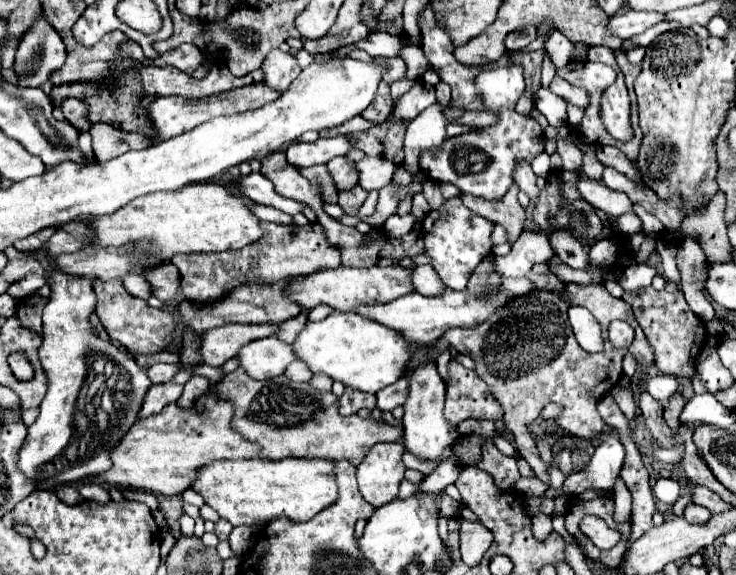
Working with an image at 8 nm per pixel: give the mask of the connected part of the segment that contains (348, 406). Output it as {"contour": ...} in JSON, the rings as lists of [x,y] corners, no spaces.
{"contour":[[[346,387],[344,395],[340,397],[340,413],[342,415],[354,415],[362,407],[374,409],[376,407],[376,397],[370,395],[370,393],[362,393],[362,391],[356,391],[352,387]]]}

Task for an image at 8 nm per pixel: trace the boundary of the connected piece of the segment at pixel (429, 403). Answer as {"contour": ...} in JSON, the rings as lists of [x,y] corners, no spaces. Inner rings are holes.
{"contour":[[[424,363],[412,373],[410,395],[404,403],[404,449],[420,459],[434,463],[438,463],[444,451],[460,439],[458,429],[444,419],[444,395],[446,387],[434,363]]]}

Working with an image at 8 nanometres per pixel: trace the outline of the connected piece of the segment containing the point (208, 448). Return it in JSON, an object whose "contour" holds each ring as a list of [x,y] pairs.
{"contour":[[[214,385],[200,395],[190,409],[170,403],[164,411],[136,421],[130,433],[126,433],[126,437],[118,443],[118,449],[110,455],[114,467],[92,479],[102,485],[124,485],[156,495],[178,495],[194,483],[198,469],[210,461],[260,457],[258,445],[230,429],[232,417],[232,403],[218,399]]]}

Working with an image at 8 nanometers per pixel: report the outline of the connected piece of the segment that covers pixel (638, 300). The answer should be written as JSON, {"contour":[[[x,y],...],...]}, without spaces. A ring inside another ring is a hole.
{"contour":[[[668,281],[662,291],[656,291],[652,287],[634,291],[634,293],[624,293],[622,299],[626,299],[634,315],[654,347],[654,365],[660,369],[660,373],[668,373],[674,377],[692,377],[694,375],[694,361],[700,353],[700,349],[706,345],[706,329],[704,323],[690,311],[688,303],[684,301],[684,295],[678,291],[678,287]]]}

